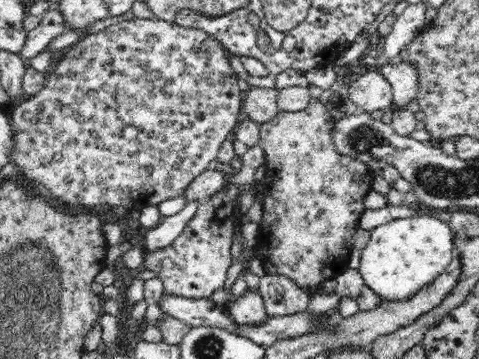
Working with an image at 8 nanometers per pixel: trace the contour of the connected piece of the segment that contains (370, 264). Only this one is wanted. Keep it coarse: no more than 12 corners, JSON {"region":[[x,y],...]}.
{"region":[[428,214],[370,230],[358,271],[404,301],[450,265],[455,235]]}

